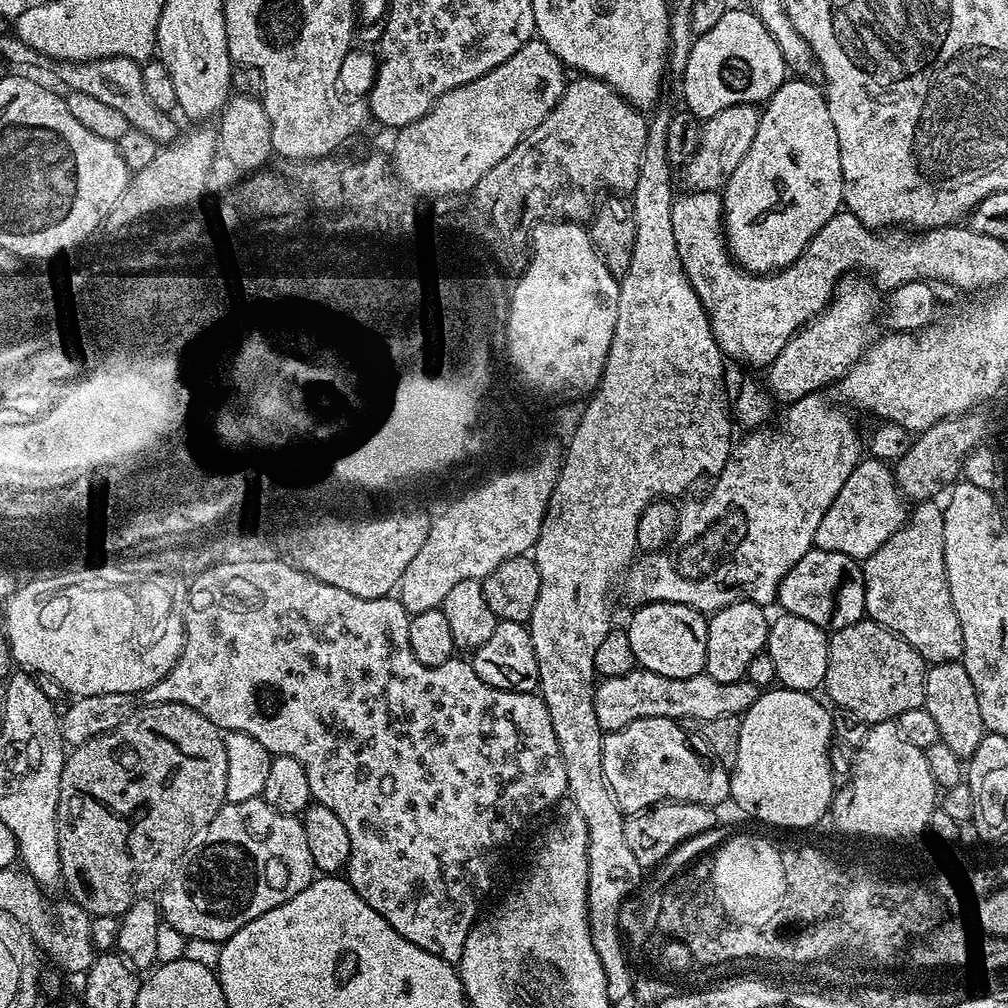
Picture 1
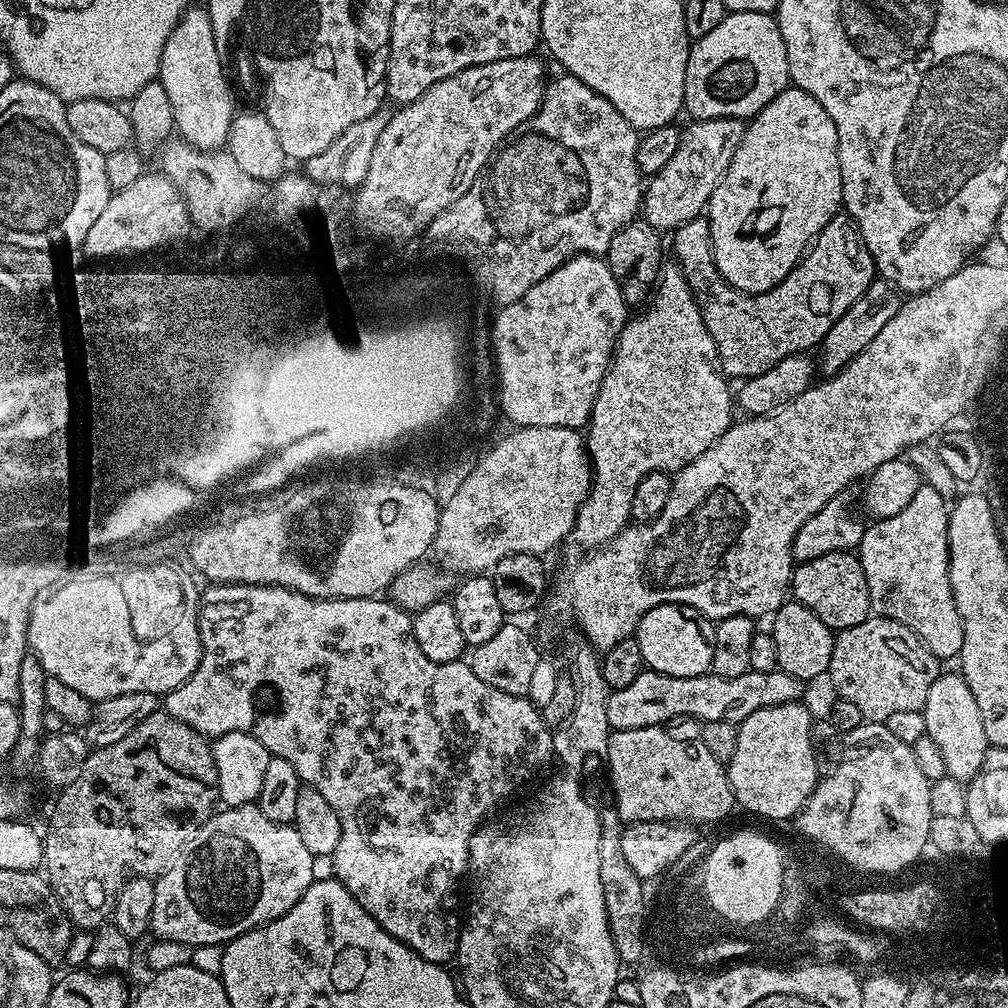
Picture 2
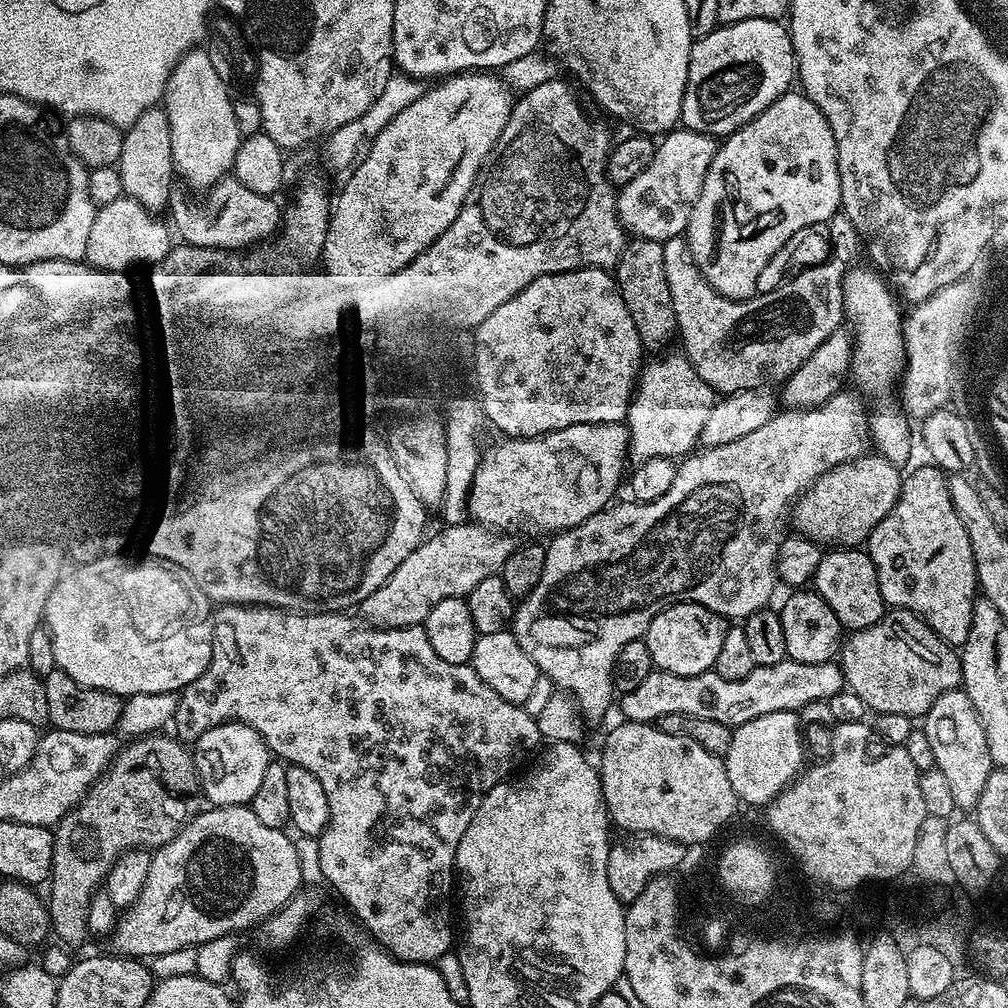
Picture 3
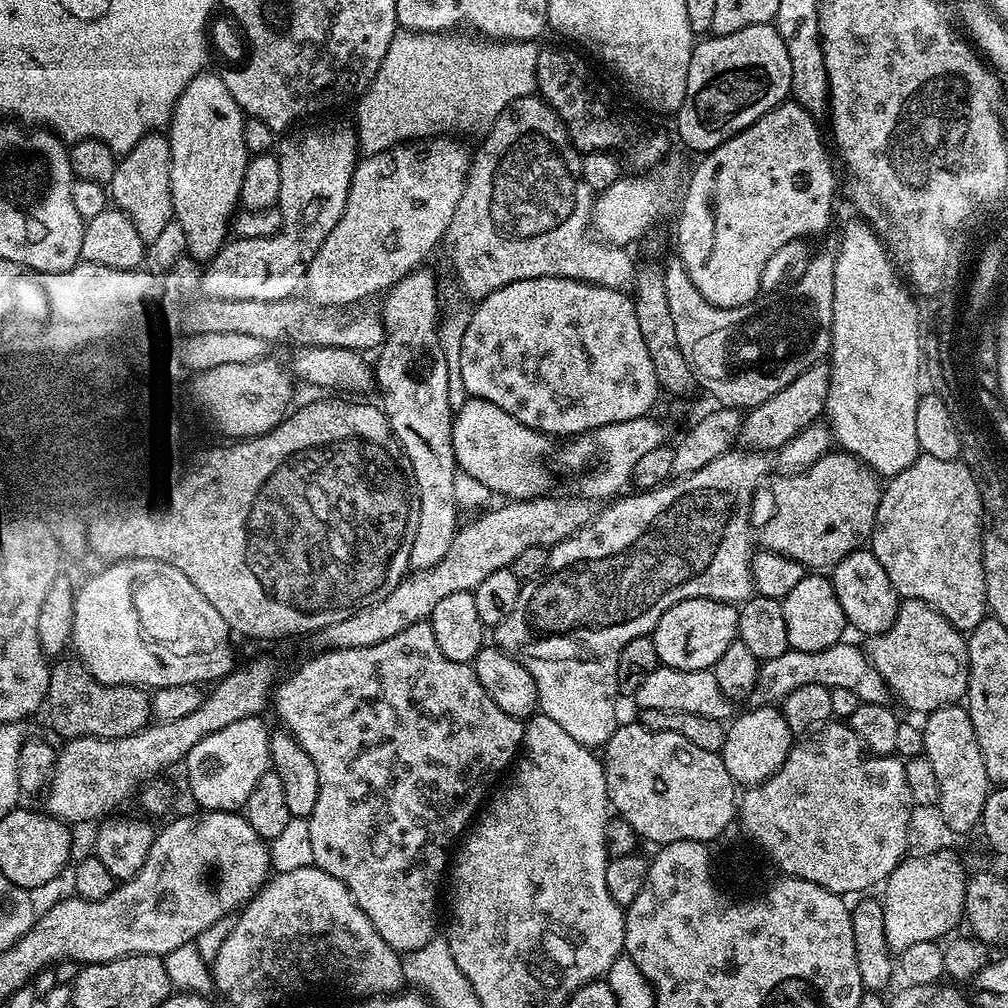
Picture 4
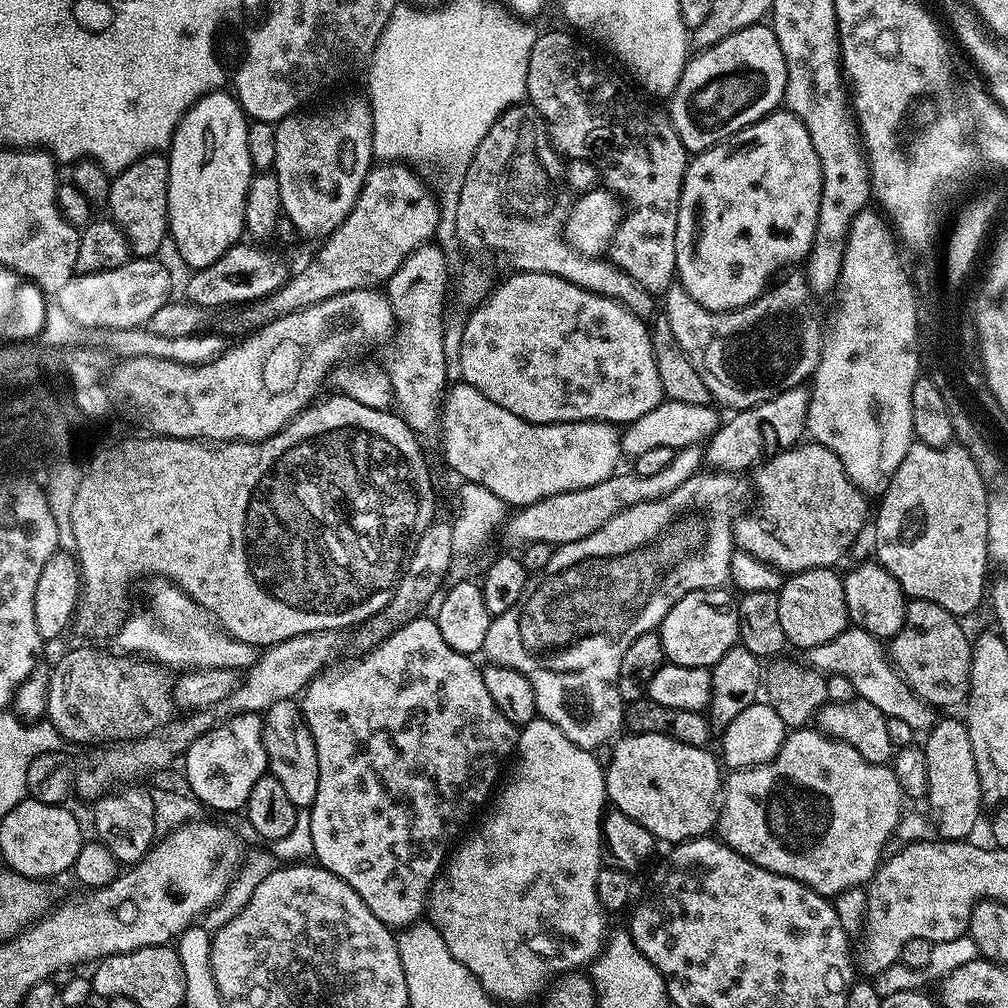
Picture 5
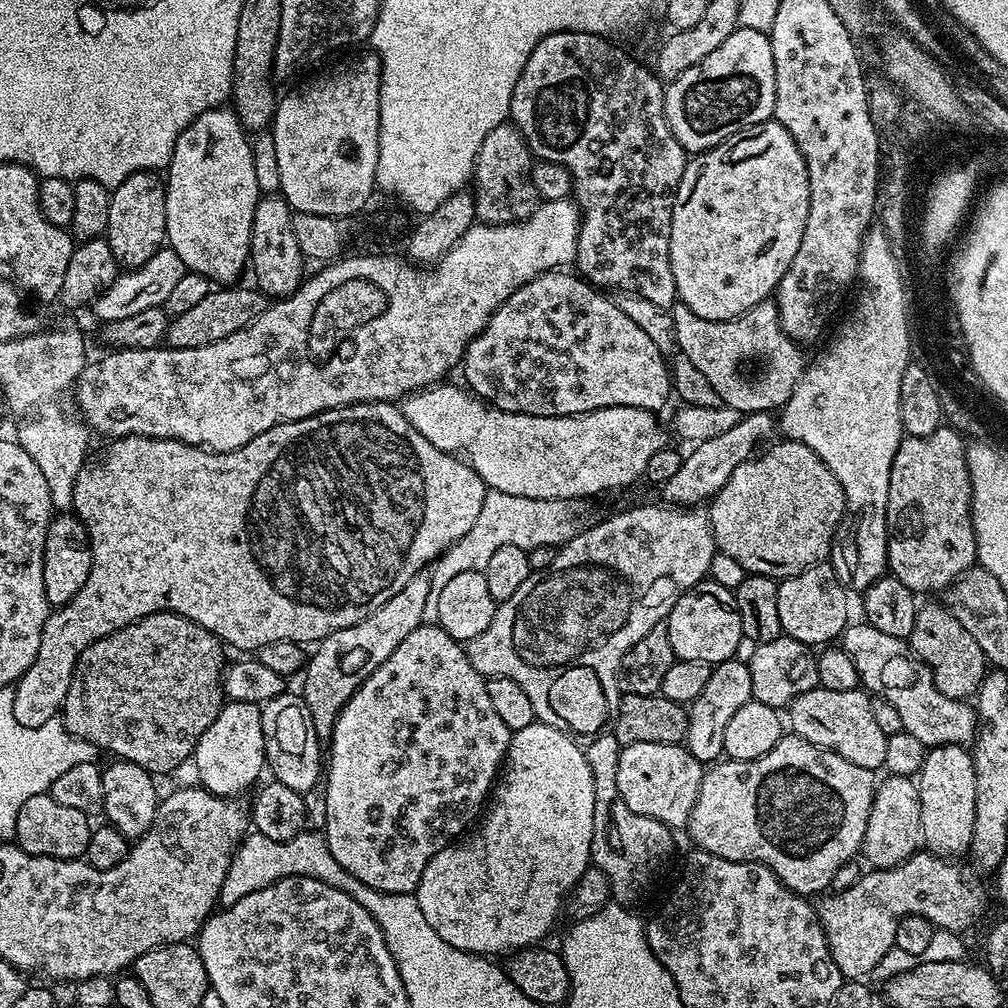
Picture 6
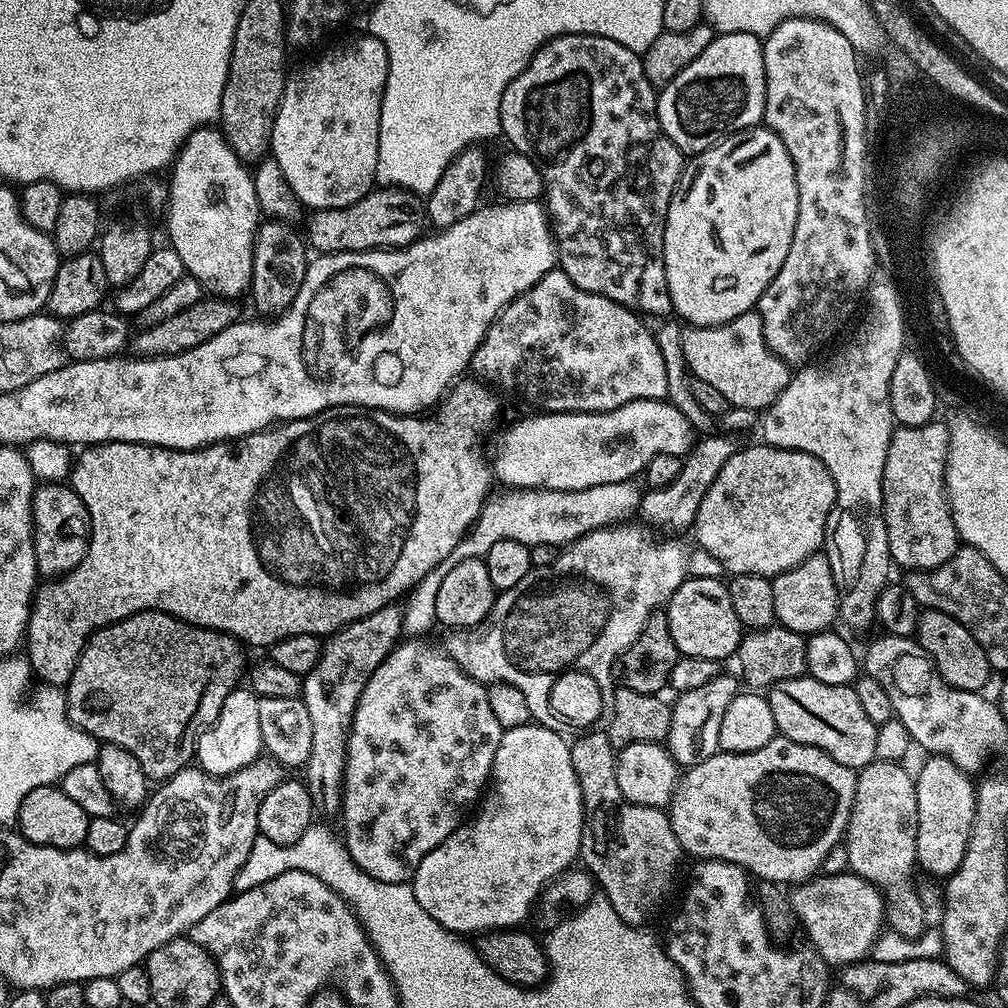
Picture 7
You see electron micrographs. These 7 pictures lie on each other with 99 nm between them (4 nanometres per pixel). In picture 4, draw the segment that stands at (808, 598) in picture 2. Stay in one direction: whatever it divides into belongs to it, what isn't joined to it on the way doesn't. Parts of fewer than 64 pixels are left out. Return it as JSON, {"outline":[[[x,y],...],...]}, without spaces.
{"outline":[[[857,550],[842,558],[831,569],[830,579],[834,594],[838,594],[845,621],[851,627],[853,624],[858,631],[865,632],[865,637],[871,638],[885,632],[894,622],[902,600],[897,596],[890,578],[886,578],[886,570],[882,570],[878,558],[871,550]]]}

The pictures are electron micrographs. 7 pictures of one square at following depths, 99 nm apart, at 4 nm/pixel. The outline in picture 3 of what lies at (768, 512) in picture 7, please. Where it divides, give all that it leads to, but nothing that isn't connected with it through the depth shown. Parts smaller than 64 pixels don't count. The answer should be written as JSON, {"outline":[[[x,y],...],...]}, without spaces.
{"outline":[[[865,454],[847,464],[839,464],[822,473],[796,499],[790,509],[790,520],[792,516],[796,527],[793,529],[821,546],[863,545],[874,526],[878,526],[878,522],[890,514],[894,502],[898,502],[901,483],[901,469],[879,454]]]}

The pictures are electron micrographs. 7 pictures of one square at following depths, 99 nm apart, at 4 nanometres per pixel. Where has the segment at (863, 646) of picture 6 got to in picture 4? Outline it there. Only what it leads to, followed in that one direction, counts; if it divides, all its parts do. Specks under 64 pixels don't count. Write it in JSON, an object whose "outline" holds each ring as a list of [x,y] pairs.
{"outline":[[[841,642],[830,646],[821,652],[793,652],[789,650],[781,654],[779,658],[770,658],[760,665],[759,695],[764,695],[768,702],[780,702],[807,684],[821,684],[834,689],[851,690],[858,694],[858,698],[865,704],[888,704],[890,693],[882,674],[874,670],[874,666],[868,663],[868,658],[863,647],[855,648],[849,642]]]}

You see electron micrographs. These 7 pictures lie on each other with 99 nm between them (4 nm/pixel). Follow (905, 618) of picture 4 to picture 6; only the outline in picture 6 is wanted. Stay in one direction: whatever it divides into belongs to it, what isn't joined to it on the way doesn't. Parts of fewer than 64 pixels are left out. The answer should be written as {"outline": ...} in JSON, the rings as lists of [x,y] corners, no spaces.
{"outline":[[[943,603],[917,607],[910,643],[916,659],[927,664],[932,671],[934,686],[938,686],[946,698],[967,701],[975,697],[990,665],[982,654],[982,646],[974,642],[973,636],[962,627],[962,622],[958,622],[958,618],[954,618]]]}

